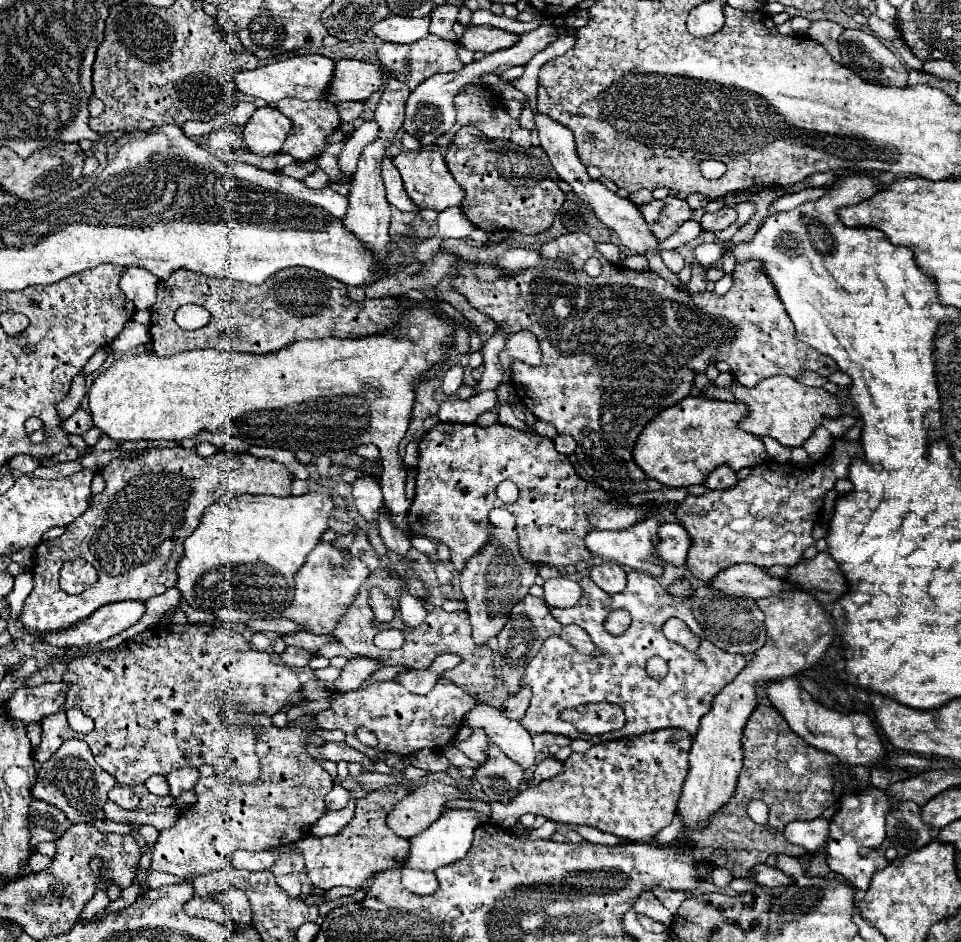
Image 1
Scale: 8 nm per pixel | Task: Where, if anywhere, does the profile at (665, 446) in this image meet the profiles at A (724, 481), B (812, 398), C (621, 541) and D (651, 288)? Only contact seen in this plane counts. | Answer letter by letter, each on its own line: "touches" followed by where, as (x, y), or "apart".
A: touches (719, 467)
B: touches (740, 420)
C: apart
D: touches (642, 432)

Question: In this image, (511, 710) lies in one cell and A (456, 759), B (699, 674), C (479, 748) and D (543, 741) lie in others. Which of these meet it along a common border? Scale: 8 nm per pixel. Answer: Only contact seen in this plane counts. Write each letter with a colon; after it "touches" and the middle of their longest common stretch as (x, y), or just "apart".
A: apart
B: touches (529, 700)
C: apart
D: apart

